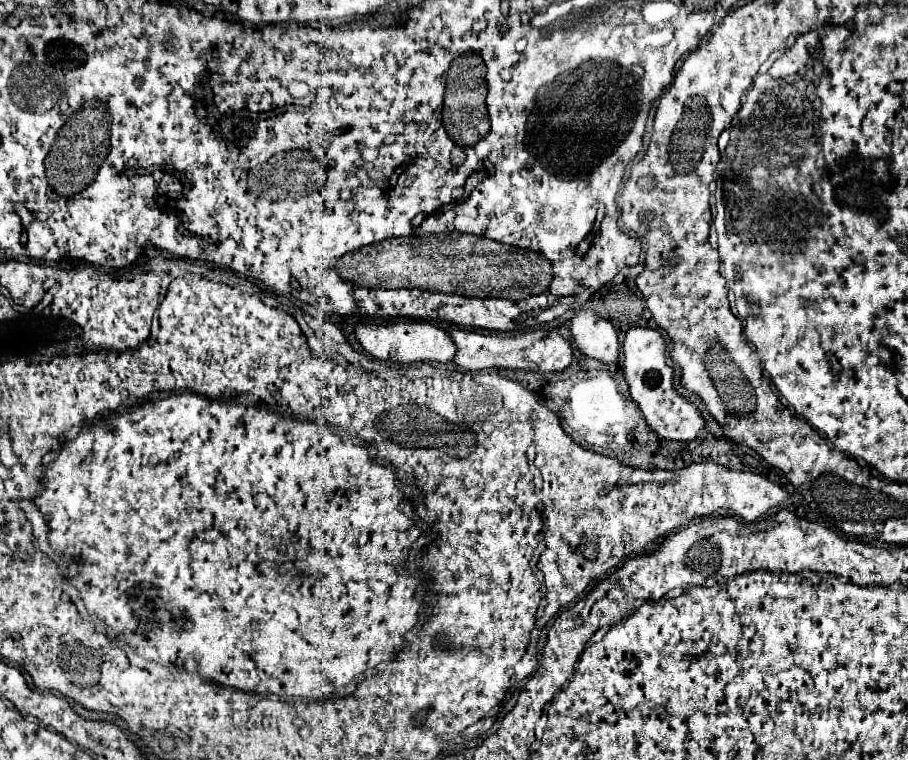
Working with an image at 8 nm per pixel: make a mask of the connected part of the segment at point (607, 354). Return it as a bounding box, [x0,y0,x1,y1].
[571,310,619,364]

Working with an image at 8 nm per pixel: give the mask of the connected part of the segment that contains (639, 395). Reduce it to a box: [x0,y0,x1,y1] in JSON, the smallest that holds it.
[623,326,705,440]

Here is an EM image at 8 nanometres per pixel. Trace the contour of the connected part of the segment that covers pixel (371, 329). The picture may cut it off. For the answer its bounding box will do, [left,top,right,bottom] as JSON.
[355,320,455,362]

